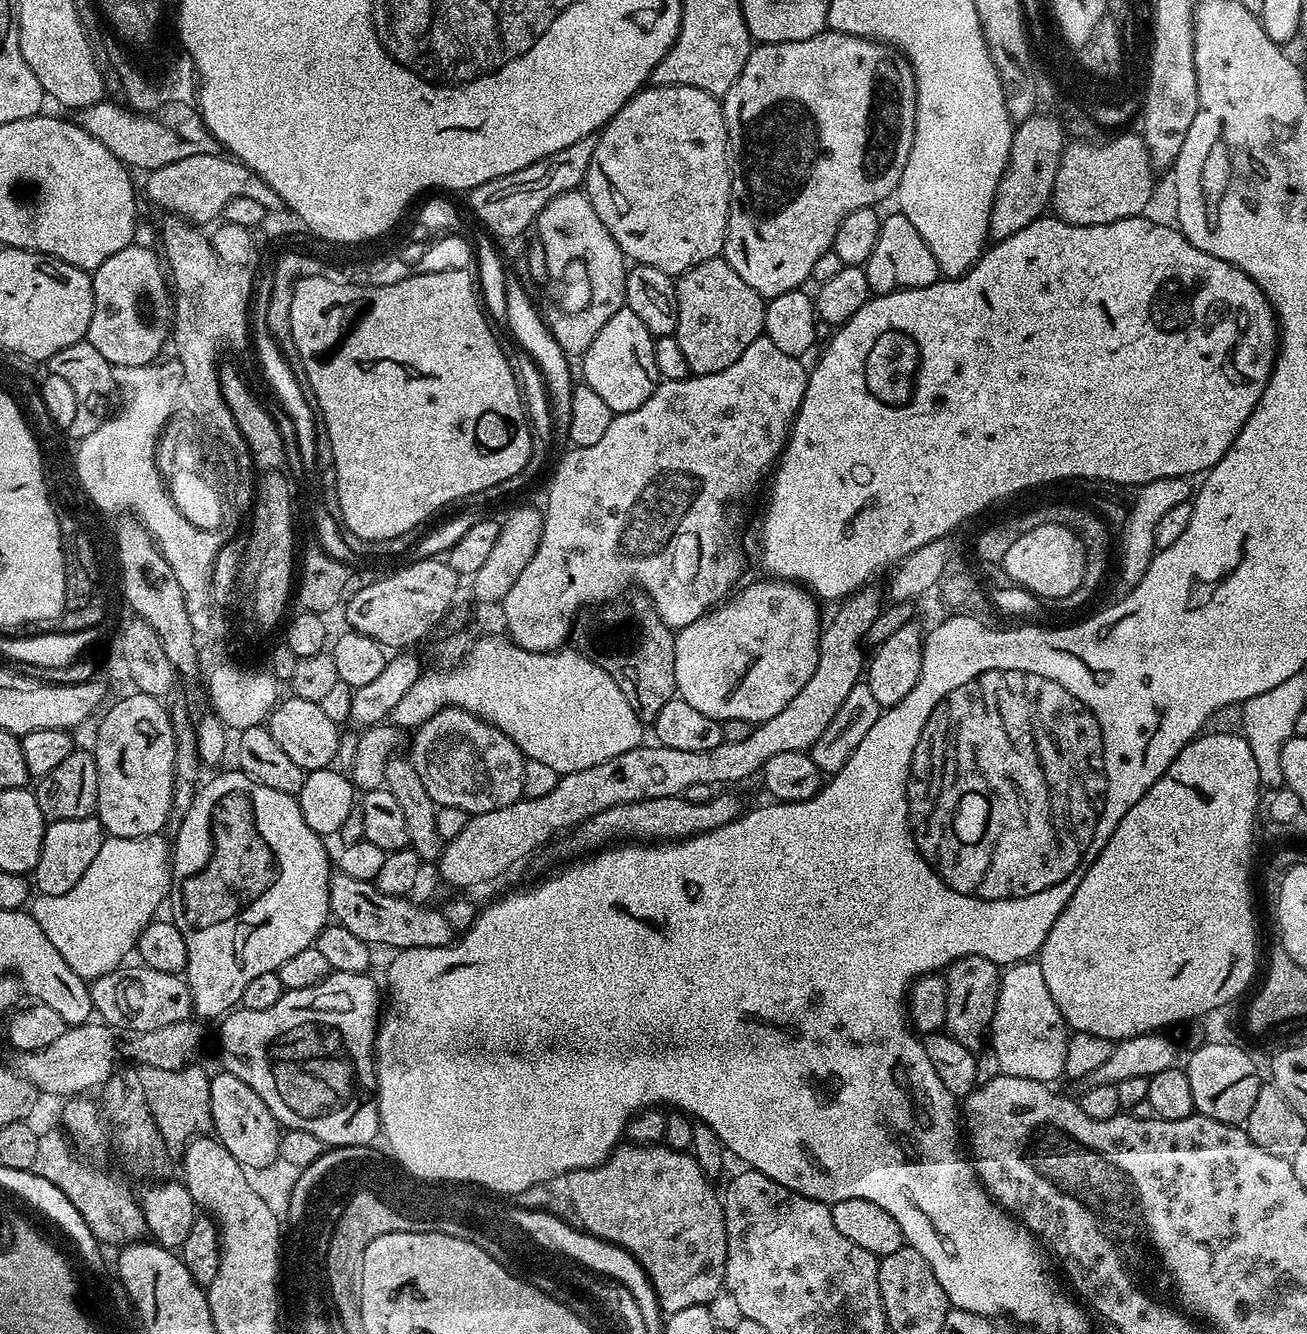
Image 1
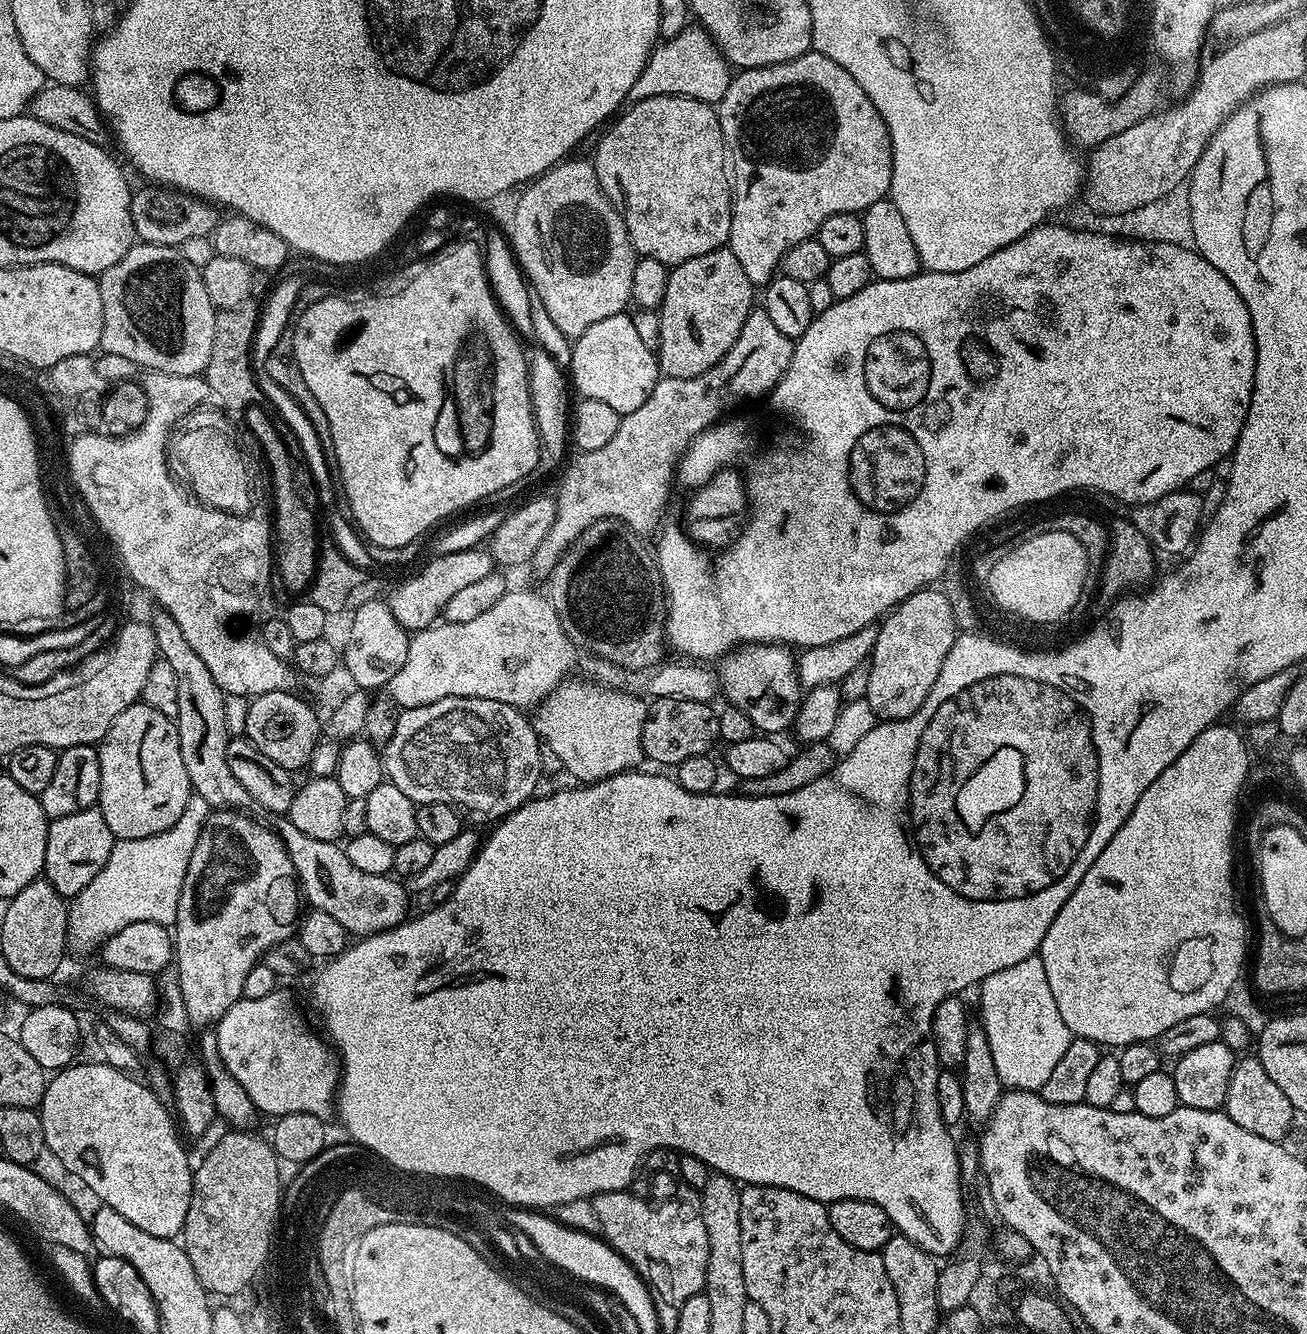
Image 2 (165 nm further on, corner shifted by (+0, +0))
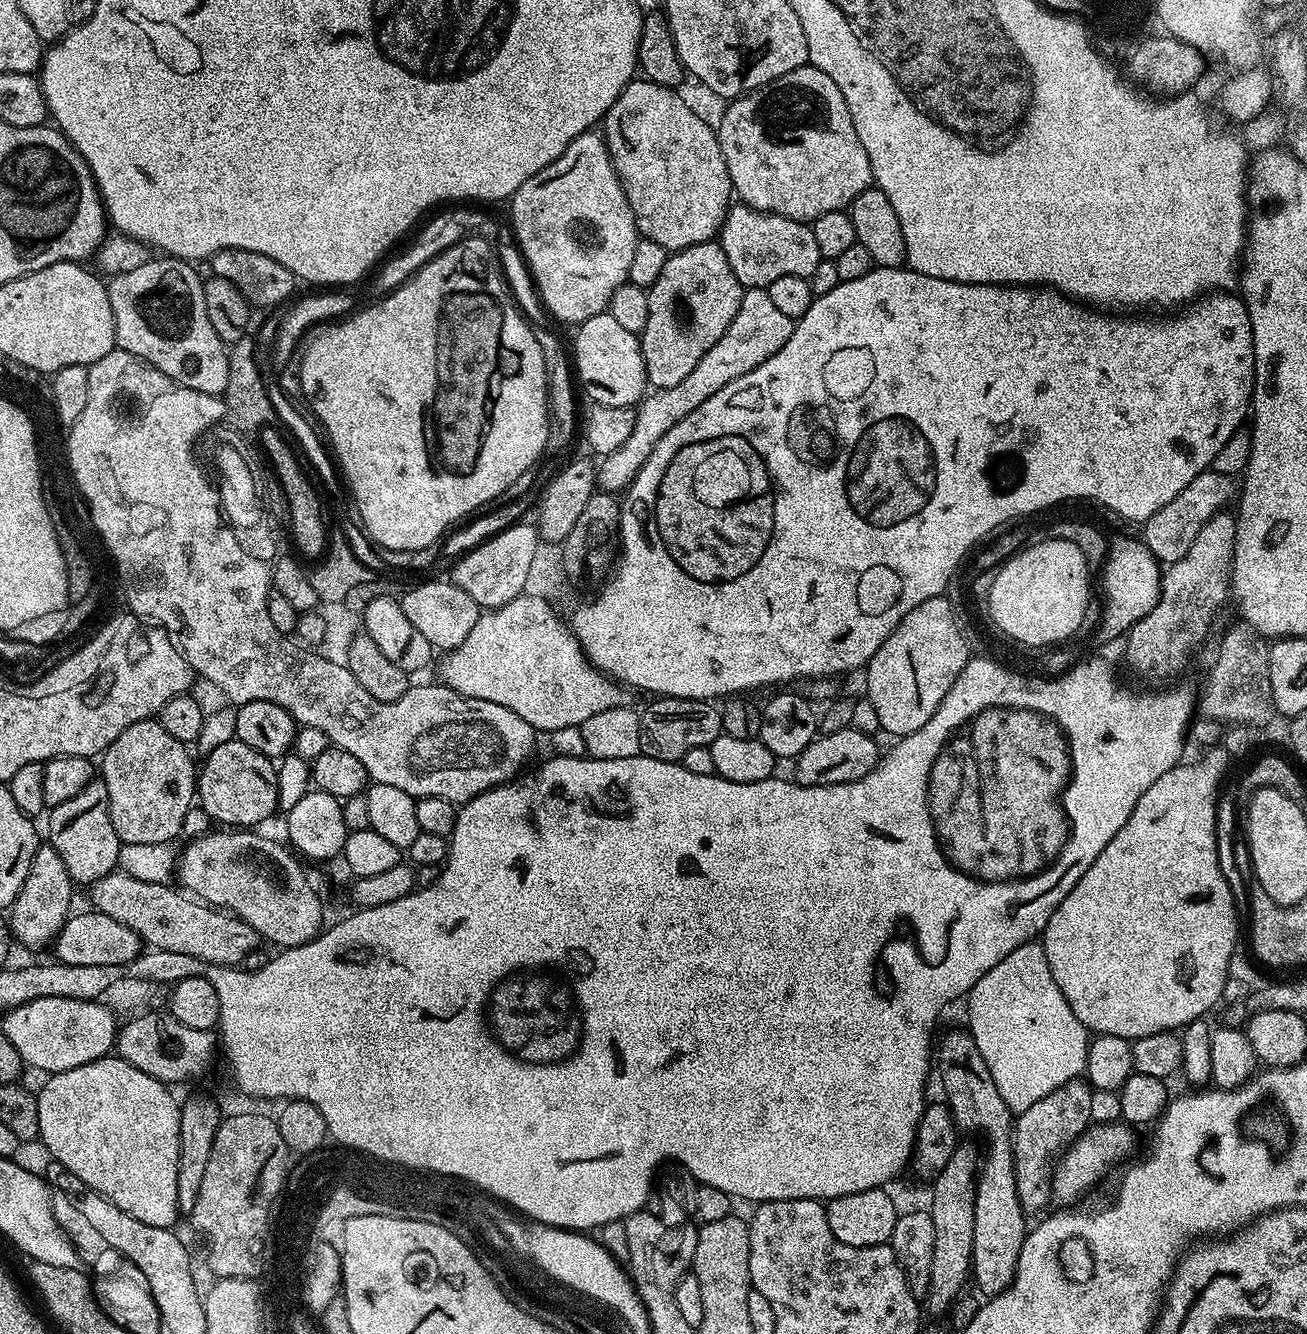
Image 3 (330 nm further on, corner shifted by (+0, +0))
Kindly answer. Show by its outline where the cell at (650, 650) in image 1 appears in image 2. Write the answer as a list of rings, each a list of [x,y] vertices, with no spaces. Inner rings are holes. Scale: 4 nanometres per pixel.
[[[599,520],[590,526],[586,526],[586,530],[582,530],[582,534],[578,534],[576,541],[571,544],[566,551],[560,556],[560,561],[550,570],[552,576],[548,580],[548,589],[546,595],[551,600],[554,610],[558,614],[558,622],[562,626],[562,630],[566,630],[566,634],[570,637],[577,649],[589,652],[589,657],[597,660],[605,660],[614,666],[622,666],[631,672],[638,670],[646,670],[653,668],[656,664],[661,663],[665,659],[666,653],[666,633],[664,630],[664,621],[666,619],[666,601],[664,598],[664,584],[660,580],[660,569],[656,566],[655,555],[643,544],[641,537],[633,532],[623,520]]]

